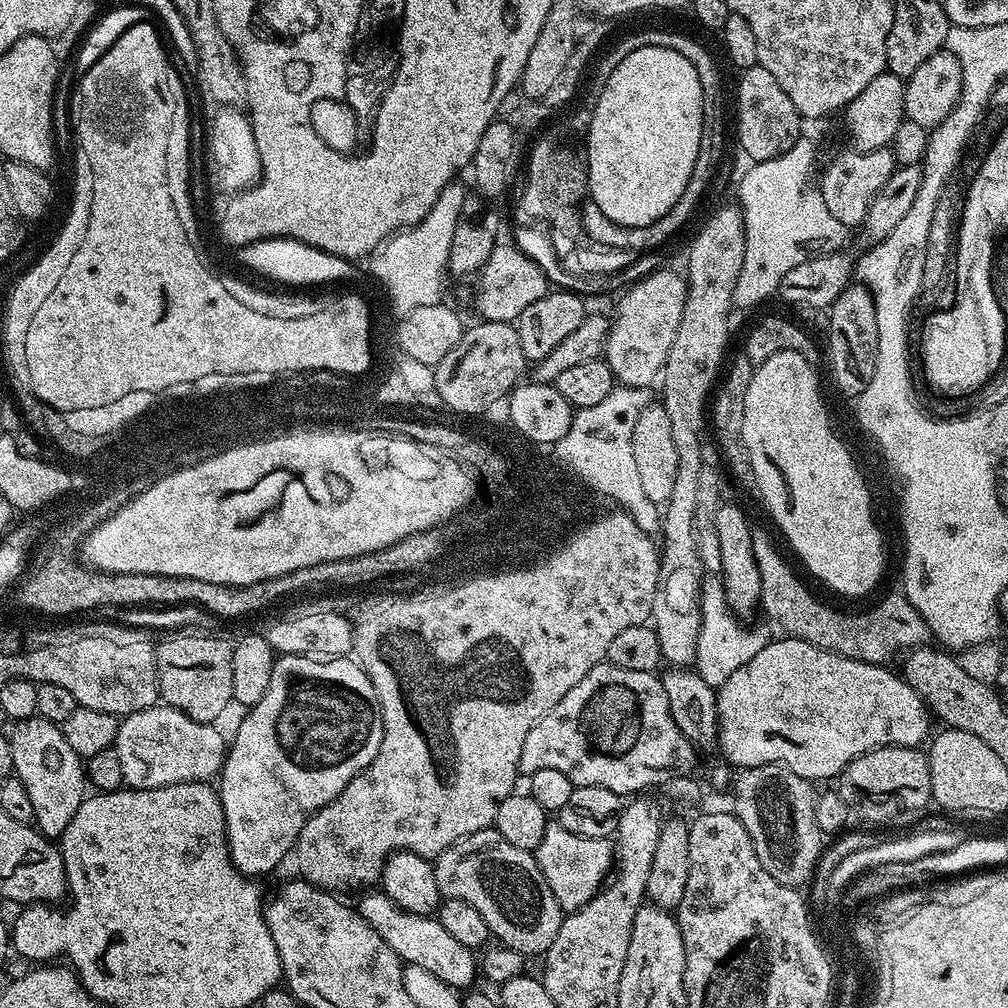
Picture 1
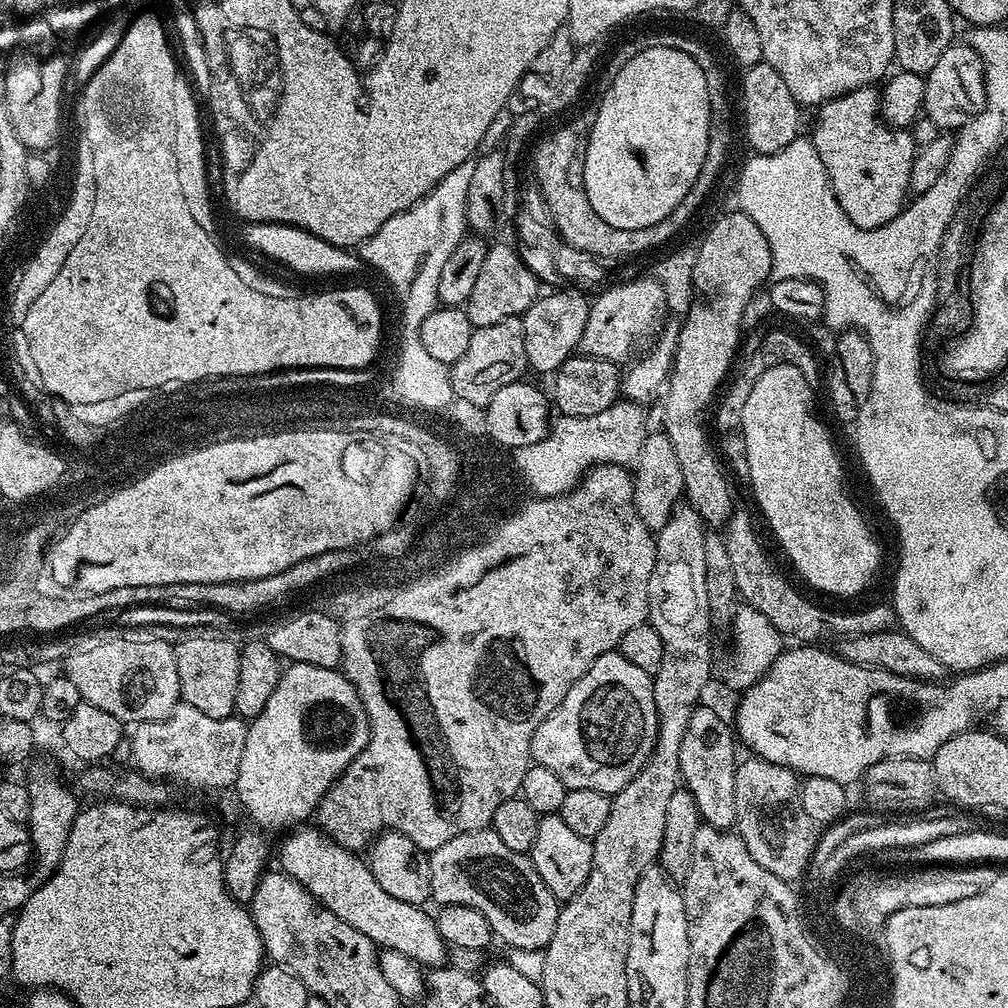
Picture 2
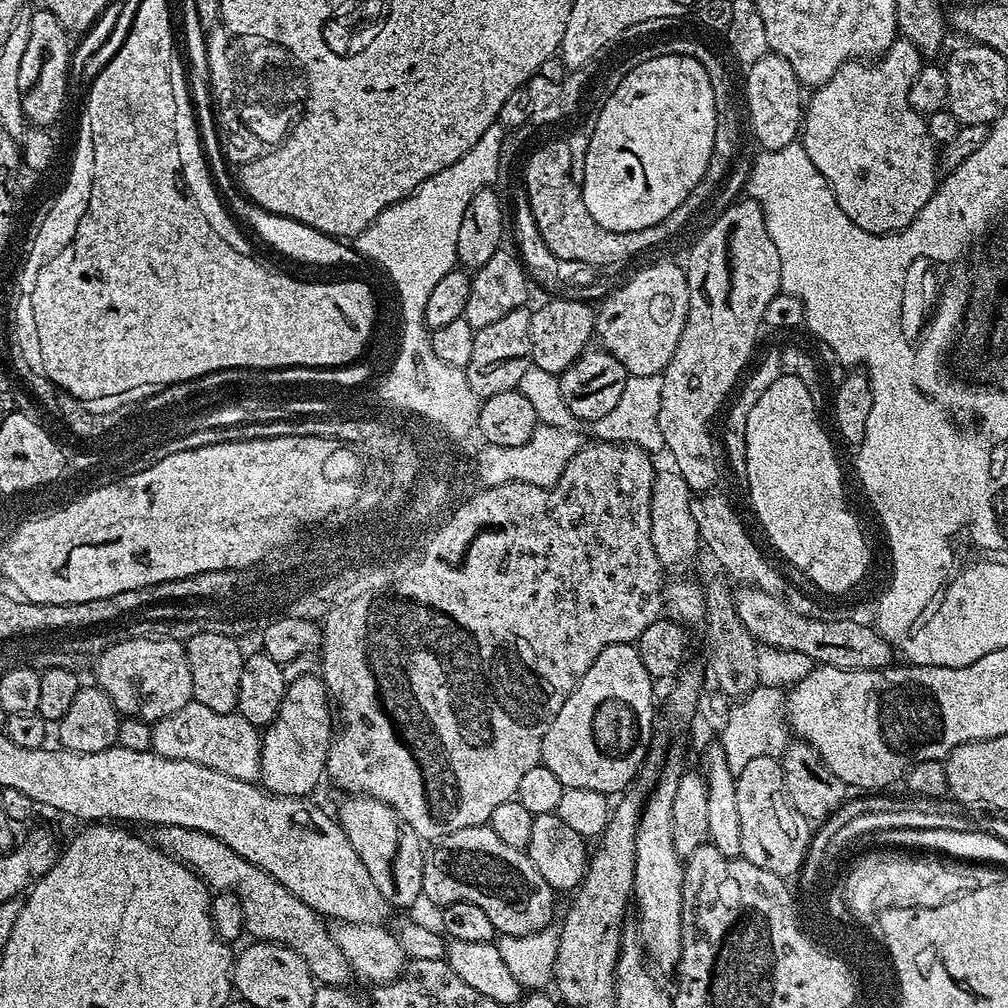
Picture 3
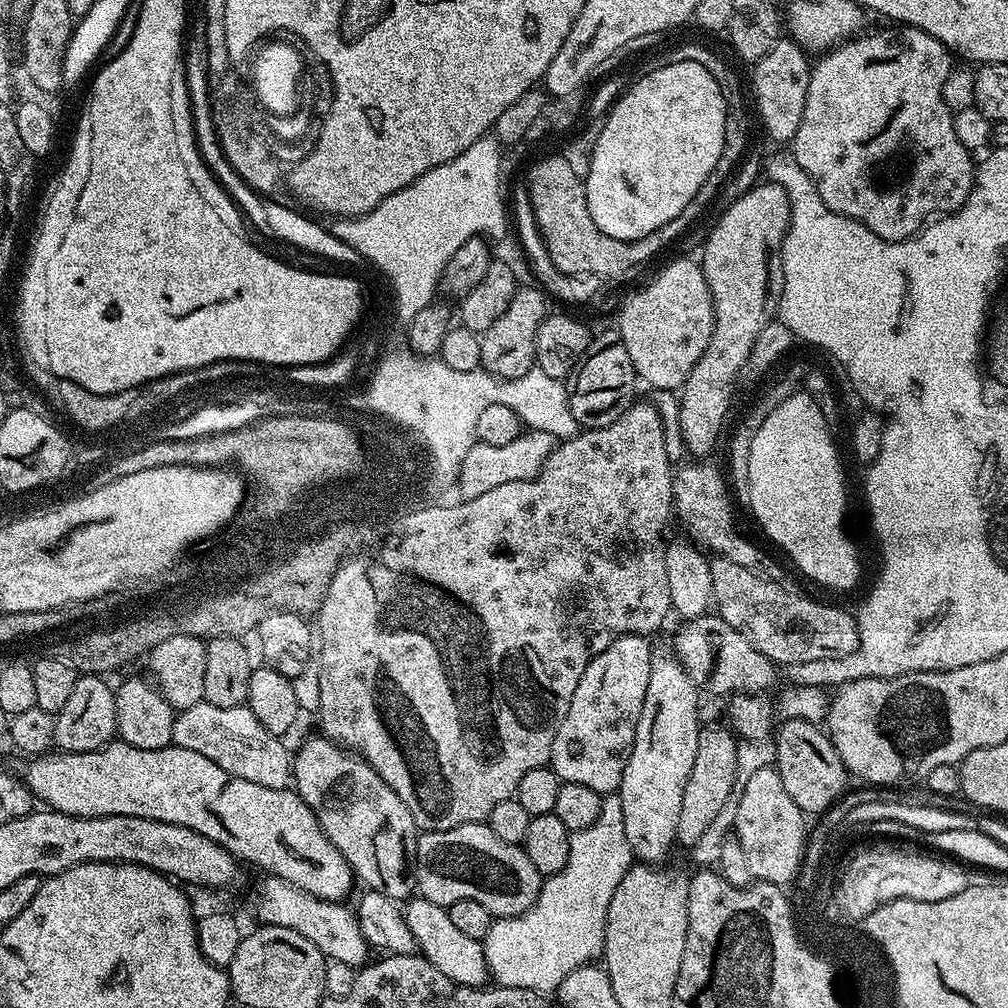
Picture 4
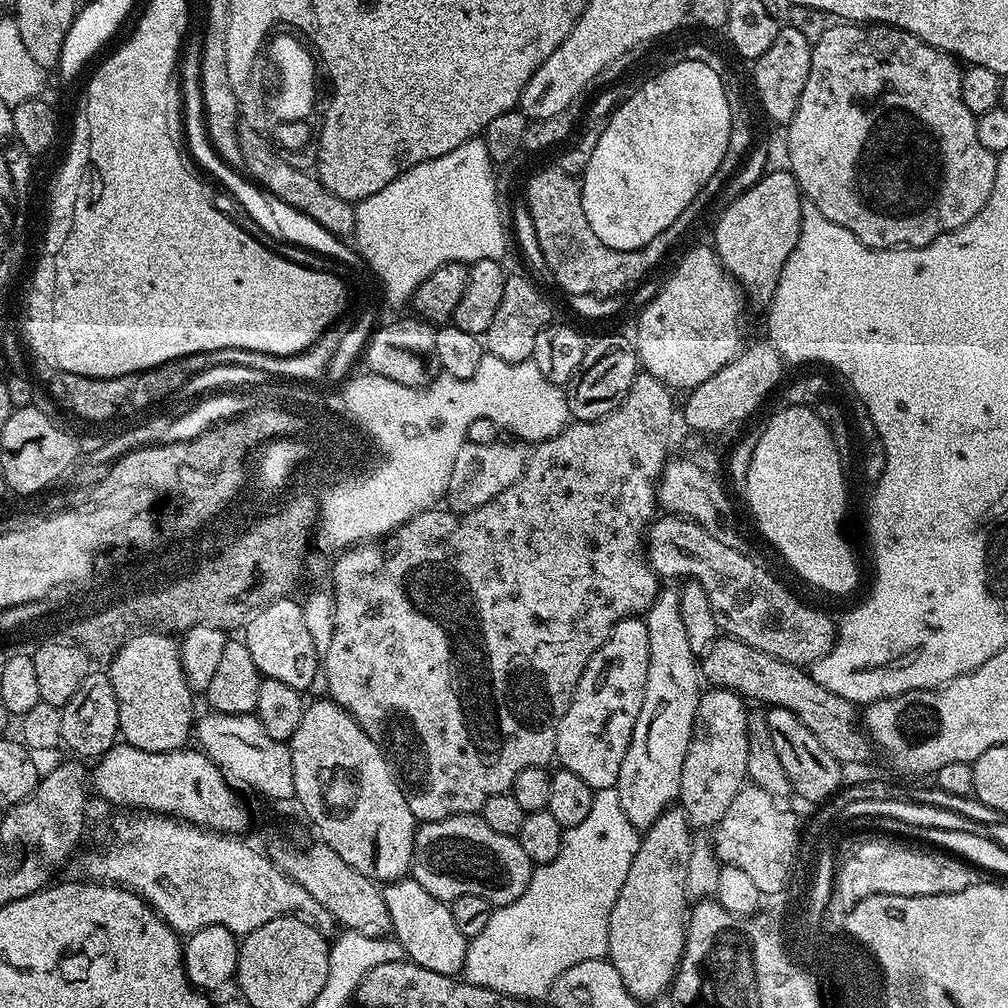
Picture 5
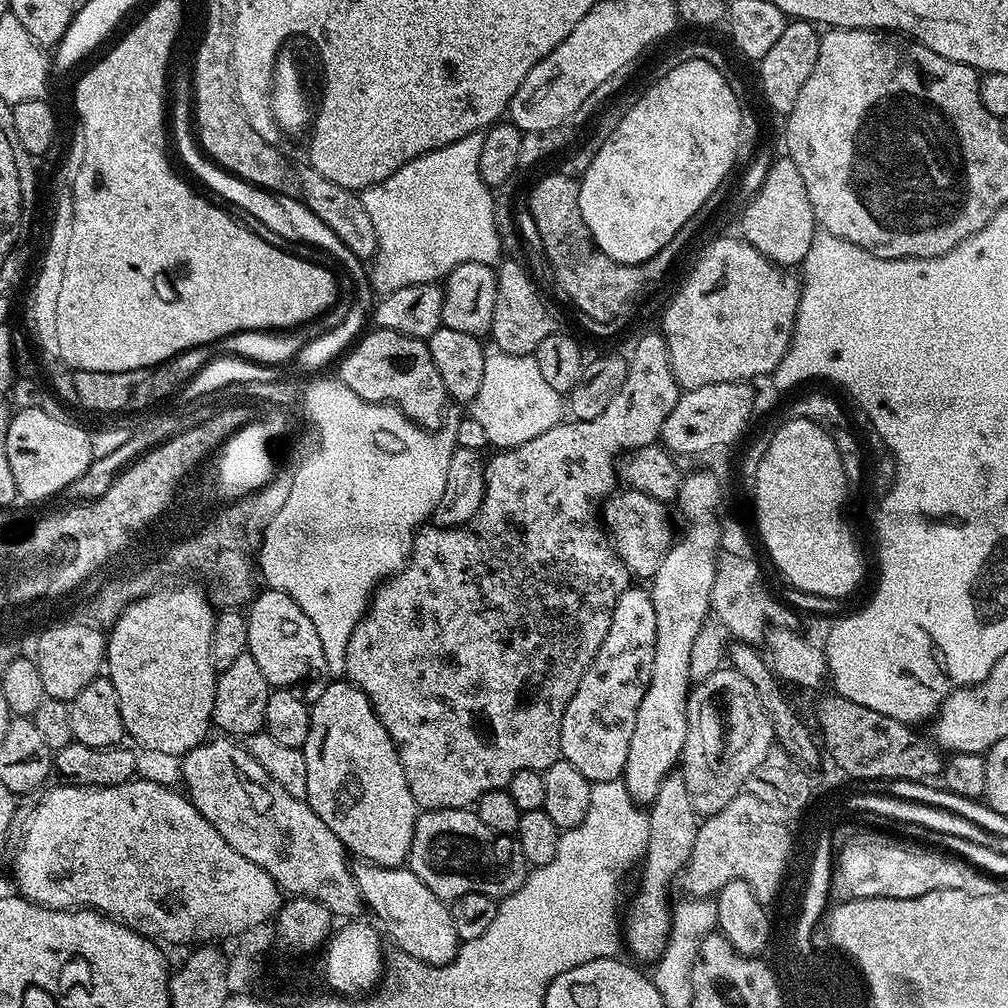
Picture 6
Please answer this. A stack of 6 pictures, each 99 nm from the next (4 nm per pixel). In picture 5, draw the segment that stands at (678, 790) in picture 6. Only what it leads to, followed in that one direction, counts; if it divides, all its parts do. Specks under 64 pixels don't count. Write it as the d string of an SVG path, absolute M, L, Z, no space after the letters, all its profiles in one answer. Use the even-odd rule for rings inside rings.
M673 806L663 812L641 835L638 854L630 862L630 874L618 890L614 910L610 910L610 930L608 931L607 960L618 970L626 990L636 1000L655 1002L671 989L673 980L684 957L684 937L686 935L686 913L690 908L687 894L687 867L690 861L693 825L688 823L688 815L683 808Z

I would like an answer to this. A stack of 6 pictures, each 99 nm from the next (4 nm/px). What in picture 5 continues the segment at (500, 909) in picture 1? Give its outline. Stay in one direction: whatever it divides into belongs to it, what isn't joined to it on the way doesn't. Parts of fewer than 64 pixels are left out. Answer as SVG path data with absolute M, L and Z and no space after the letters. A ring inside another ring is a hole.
M479 815L430 820L421 823L416 829L410 876L439 900L451 902L462 894L478 894L478 898L486 898L493 906L509 904L526 890L526 886L532 880L533 871L532 859L528 857L526 850L522 850L519 839L490 830L490 826L486 826L486 822Z

